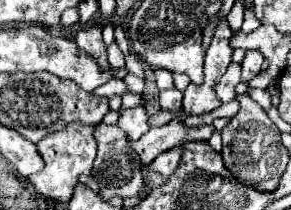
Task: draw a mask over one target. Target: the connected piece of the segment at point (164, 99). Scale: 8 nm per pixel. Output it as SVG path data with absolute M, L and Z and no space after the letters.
M171 88L171 90L163 90L159 94L159 104L163 110L169 110L169 112L179 112L181 110L181 100L183 100L183 94L177 90L177 88Z

